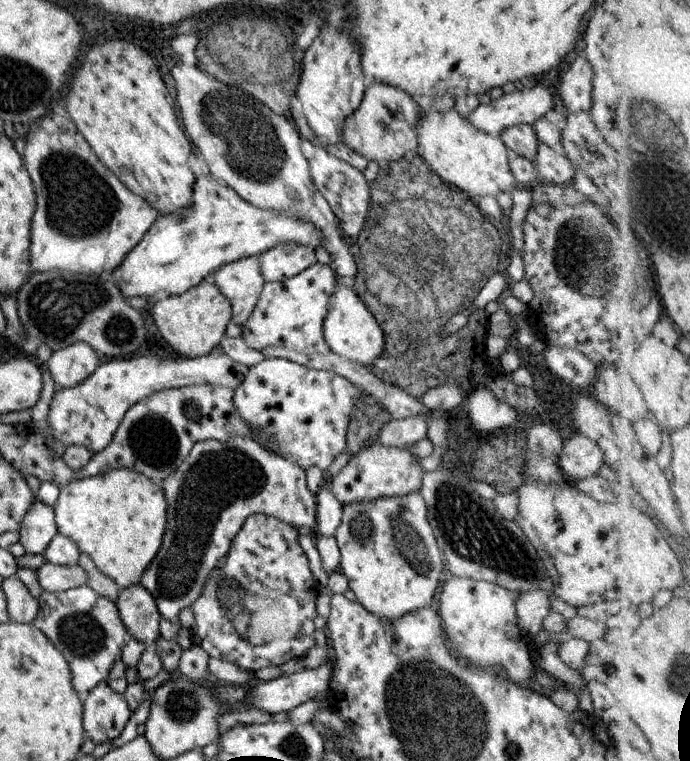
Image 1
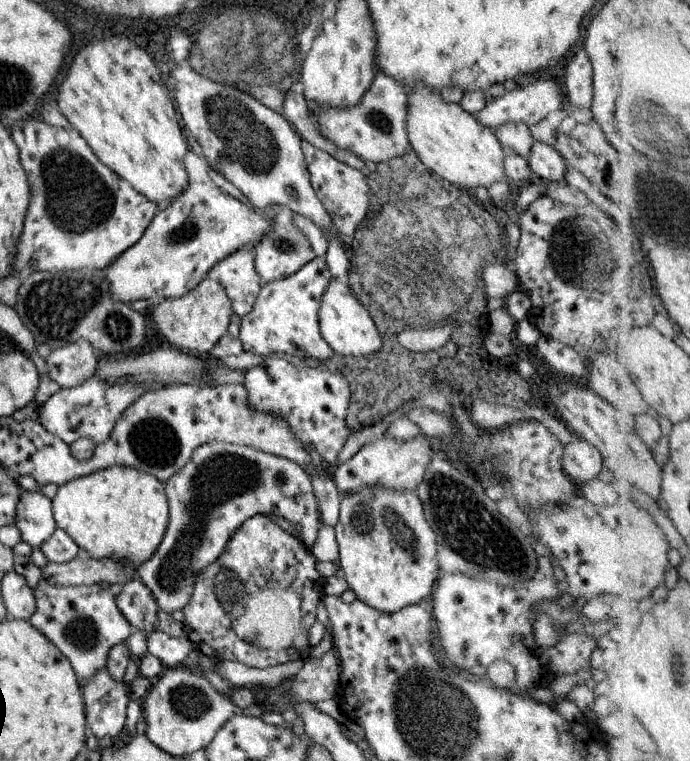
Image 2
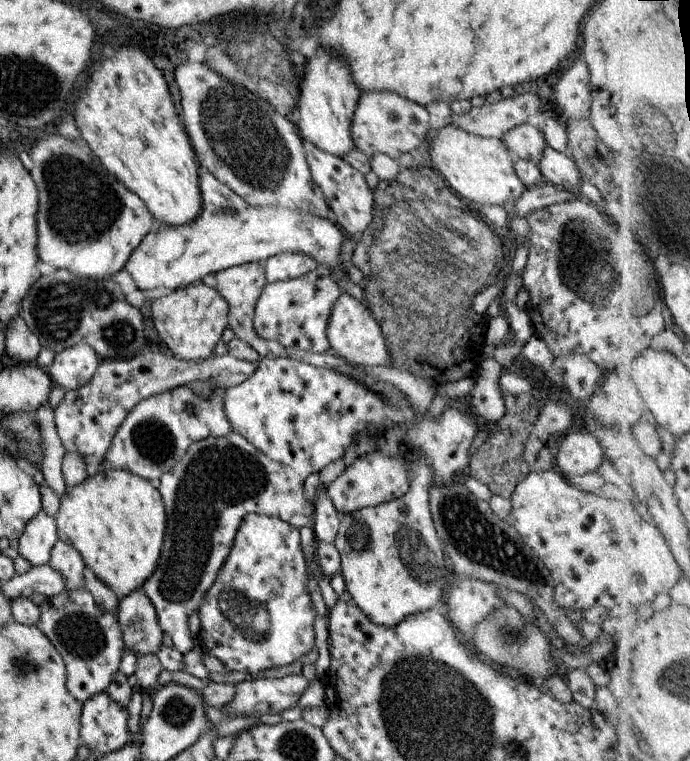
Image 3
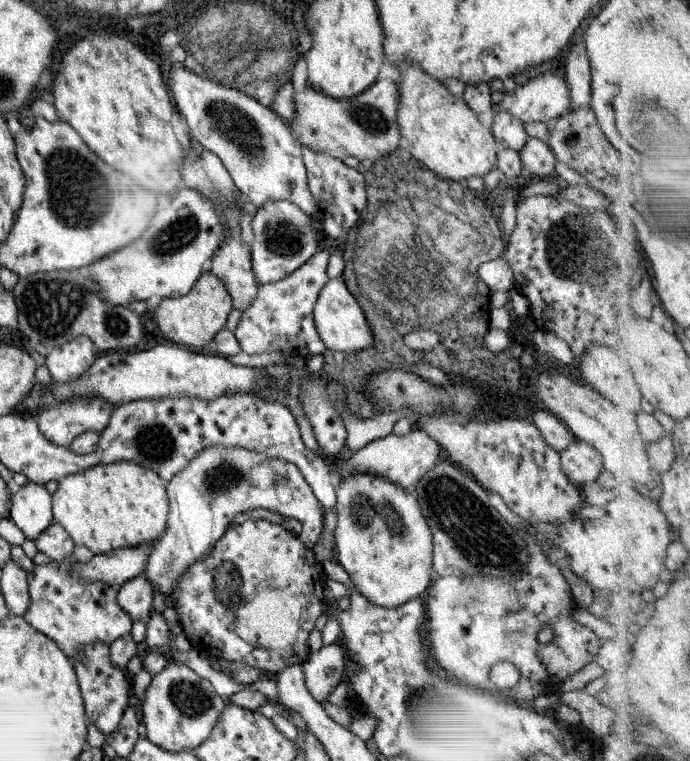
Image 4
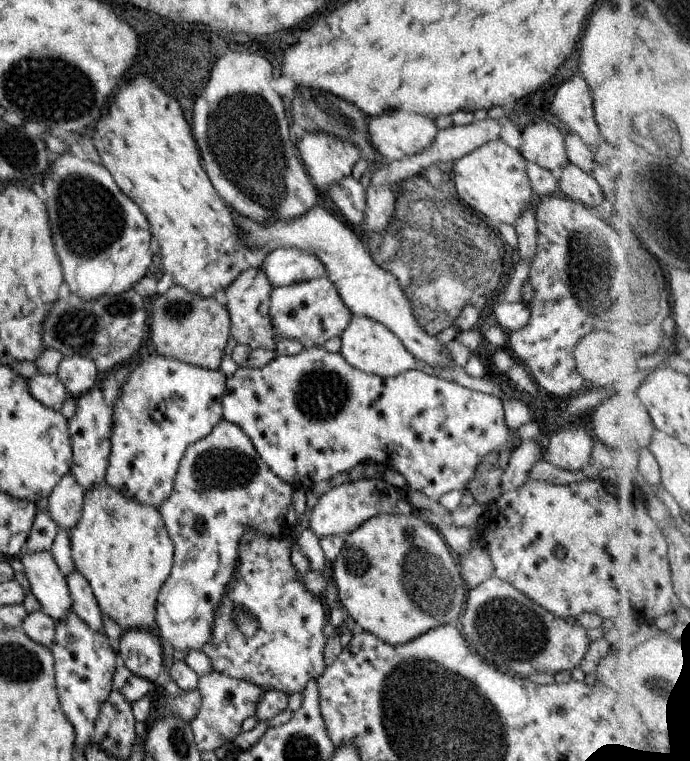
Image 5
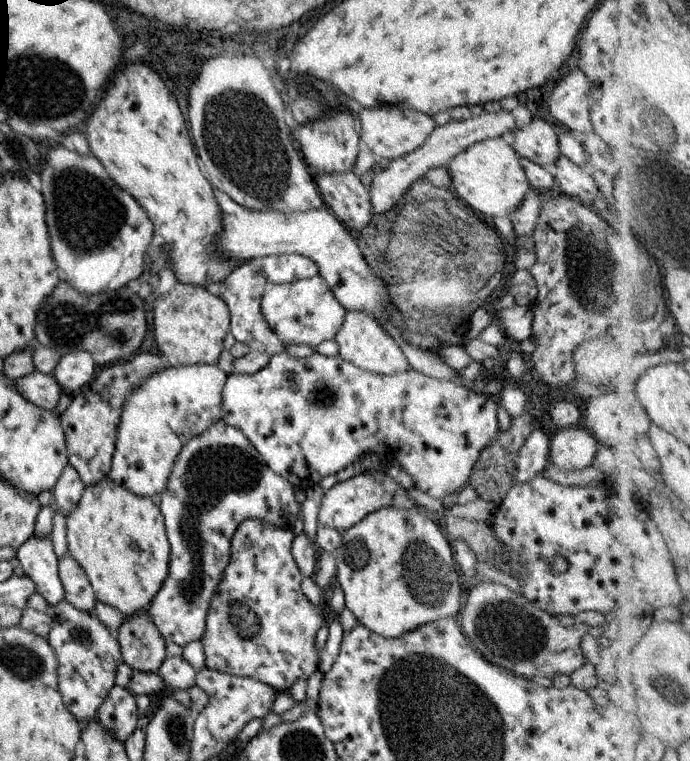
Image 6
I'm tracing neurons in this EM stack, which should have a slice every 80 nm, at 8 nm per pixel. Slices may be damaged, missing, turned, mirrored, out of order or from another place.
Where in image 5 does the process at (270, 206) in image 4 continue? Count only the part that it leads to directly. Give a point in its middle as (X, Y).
(284, 266)

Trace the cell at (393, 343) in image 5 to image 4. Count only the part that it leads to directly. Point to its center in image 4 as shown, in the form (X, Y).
(340, 323)

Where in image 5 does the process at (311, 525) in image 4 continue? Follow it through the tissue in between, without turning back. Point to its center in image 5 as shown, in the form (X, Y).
(222, 489)

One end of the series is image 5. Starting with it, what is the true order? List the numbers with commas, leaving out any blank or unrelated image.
5, 6, 3, 1, 2, 4

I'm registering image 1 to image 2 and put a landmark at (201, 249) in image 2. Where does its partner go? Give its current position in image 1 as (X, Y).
(201, 249)

